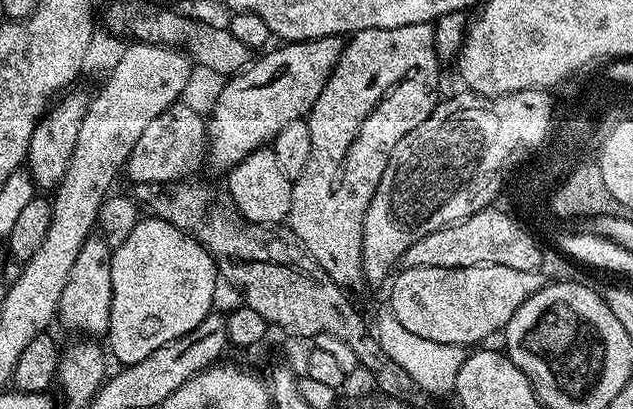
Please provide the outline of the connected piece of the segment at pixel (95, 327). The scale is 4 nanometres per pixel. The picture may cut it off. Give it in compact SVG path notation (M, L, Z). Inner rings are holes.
M92 233L85 241L85 245L81 245L81 253L77 253L77 261L73 261L69 281L65 281L65 293L61 293L57 319L69 330L79 331L75 333L80 336L103 337L107 334L113 293L112 254L113 248L106 238L102 234Z

